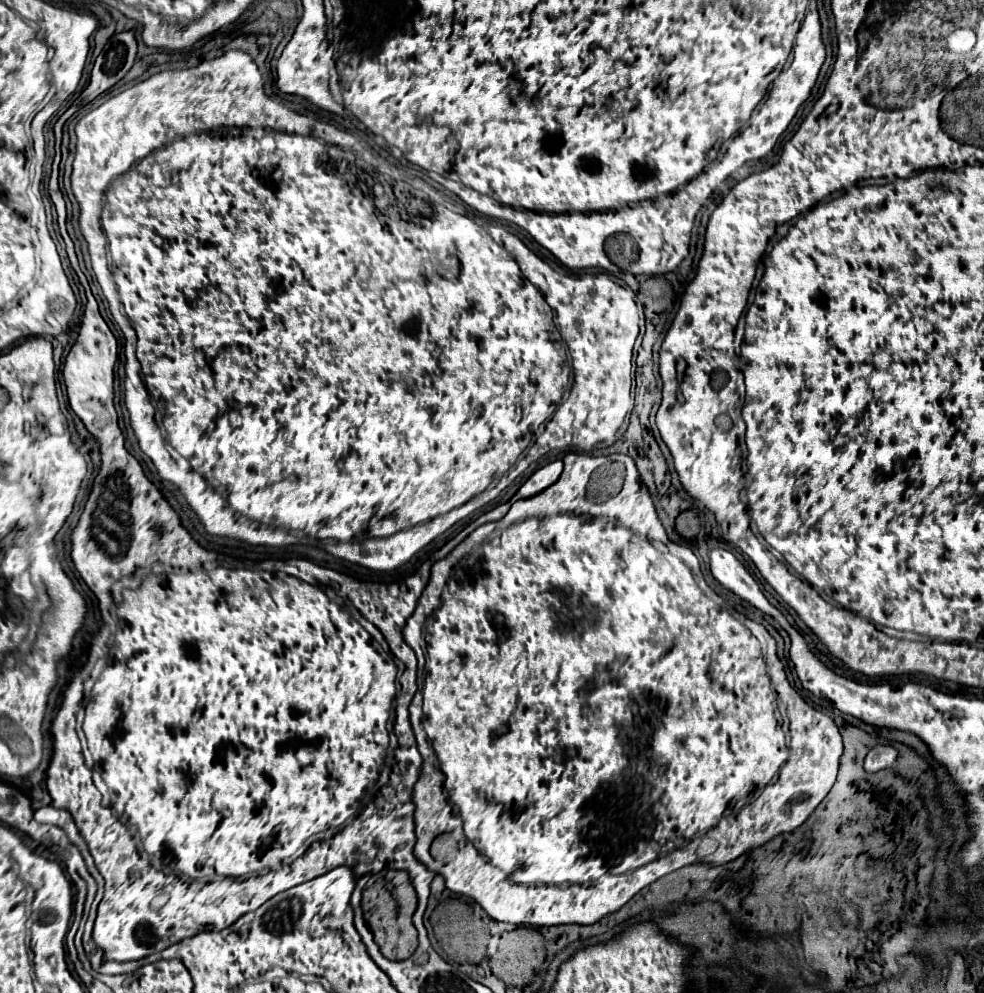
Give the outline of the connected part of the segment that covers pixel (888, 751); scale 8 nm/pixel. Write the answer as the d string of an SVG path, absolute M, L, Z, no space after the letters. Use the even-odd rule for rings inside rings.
M876 745L868 751L864 759L864 771L866 773L878 773L882 769L888 769L896 763L898 751L892 745Z

